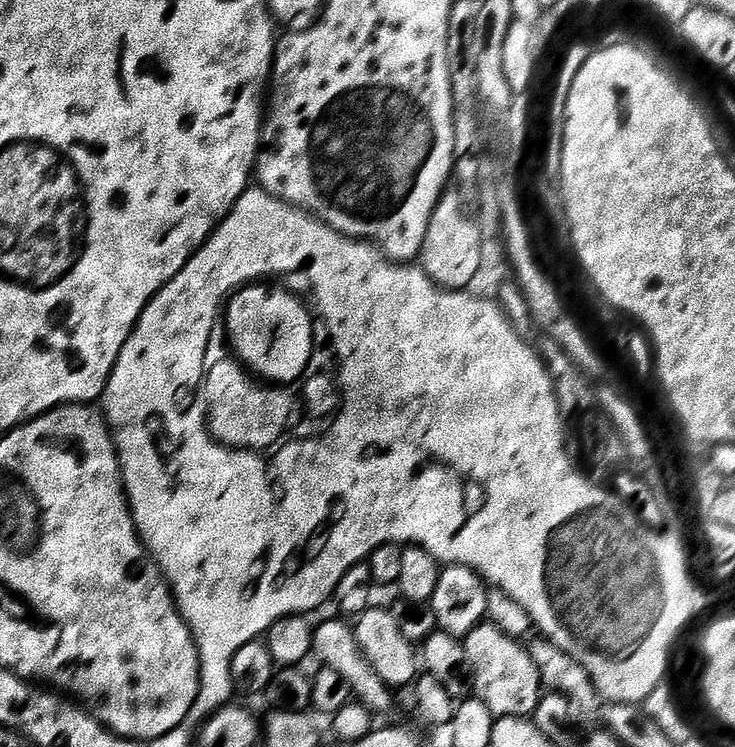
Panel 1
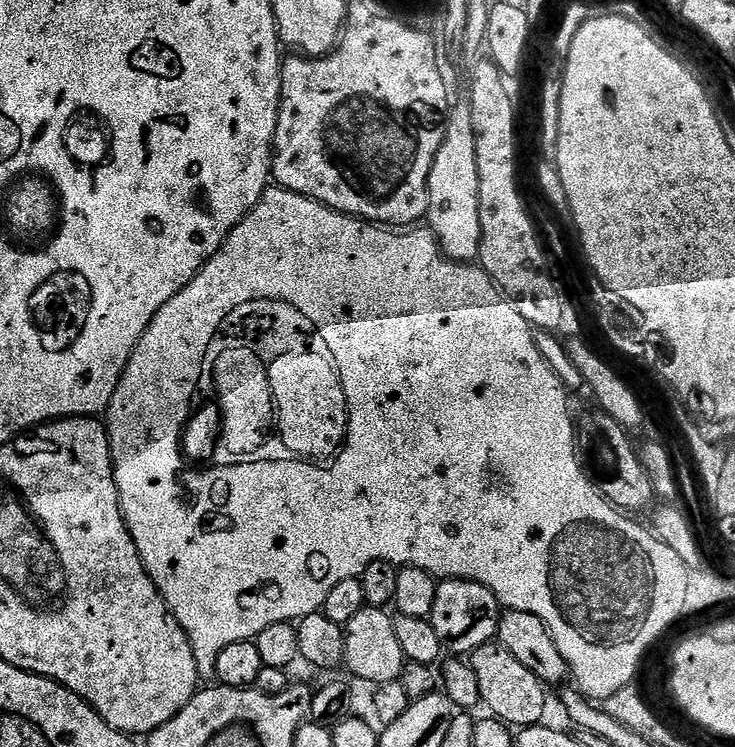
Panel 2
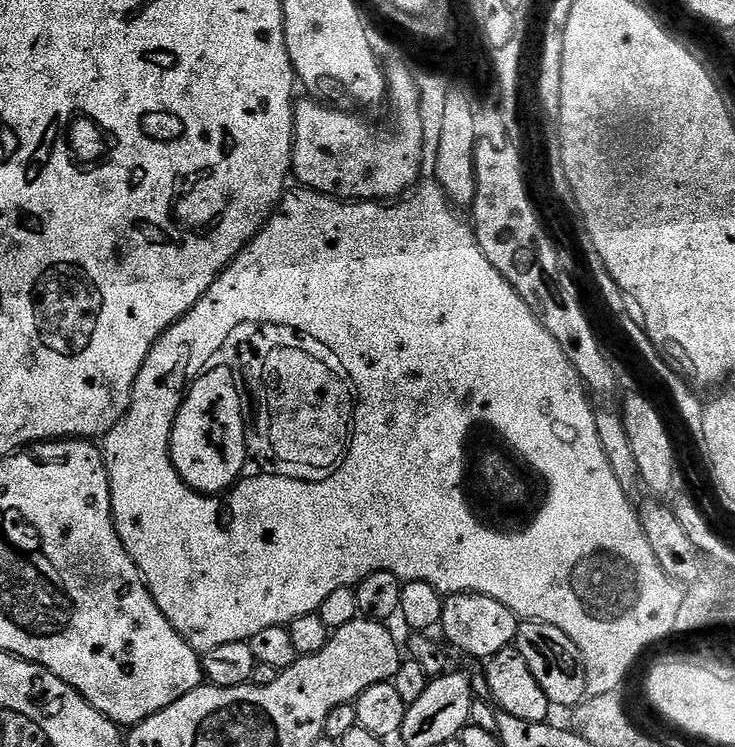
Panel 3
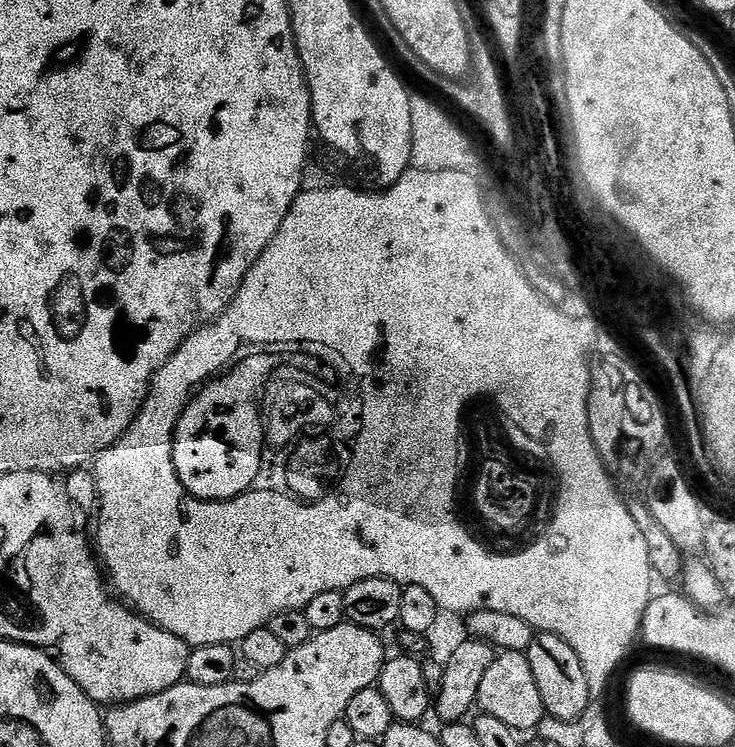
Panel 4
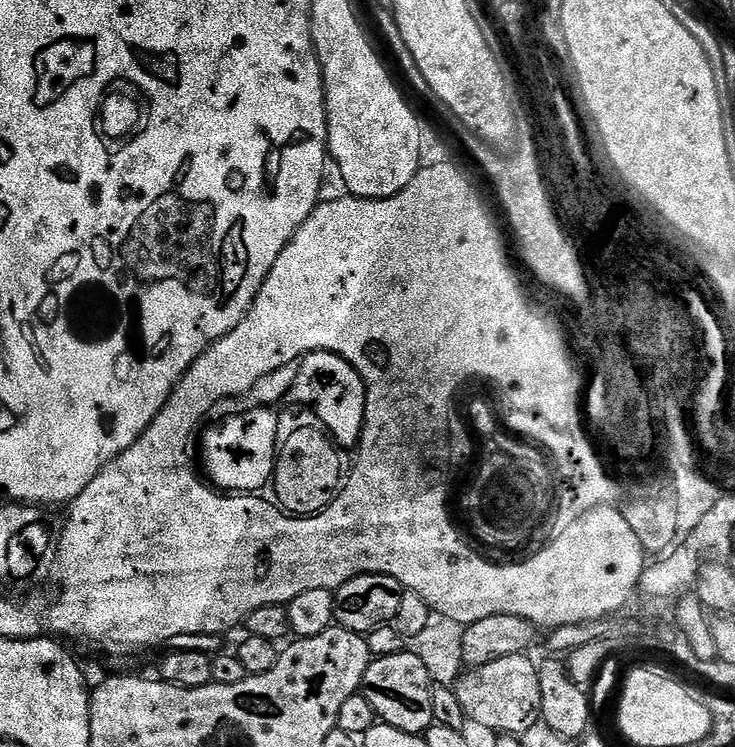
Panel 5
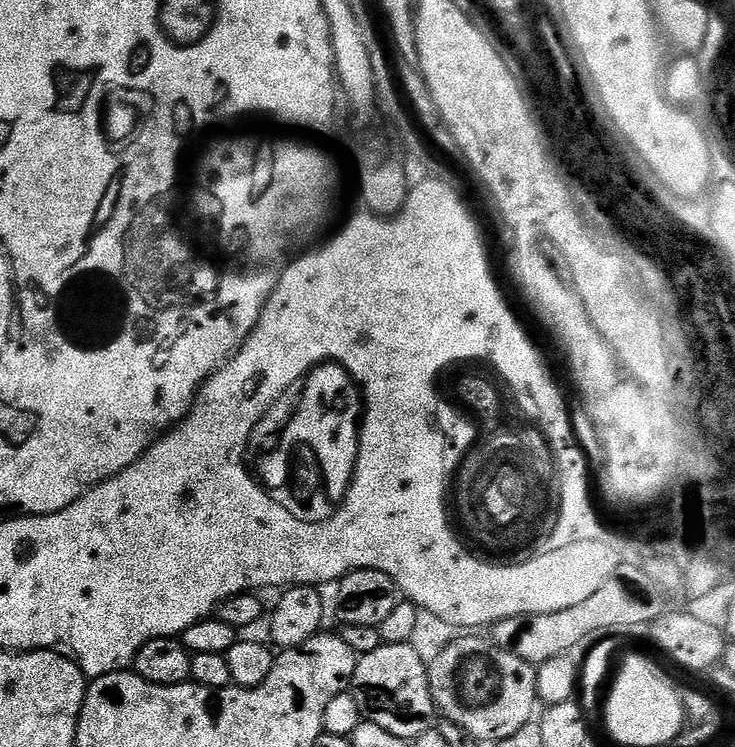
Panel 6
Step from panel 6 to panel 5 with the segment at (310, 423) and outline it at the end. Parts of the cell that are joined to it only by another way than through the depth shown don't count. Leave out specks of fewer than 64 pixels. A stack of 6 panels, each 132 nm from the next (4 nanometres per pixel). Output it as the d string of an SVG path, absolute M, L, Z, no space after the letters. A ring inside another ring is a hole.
M322 352L314 360L308 360L306 370L308 371L308 402L314 402L316 408L320 408L320 416L328 420L325 433L331 439L333 436L342 447L355 449L360 443L366 414L366 386L358 370L354 370L354 366L346 362L346 358L329 352Z

